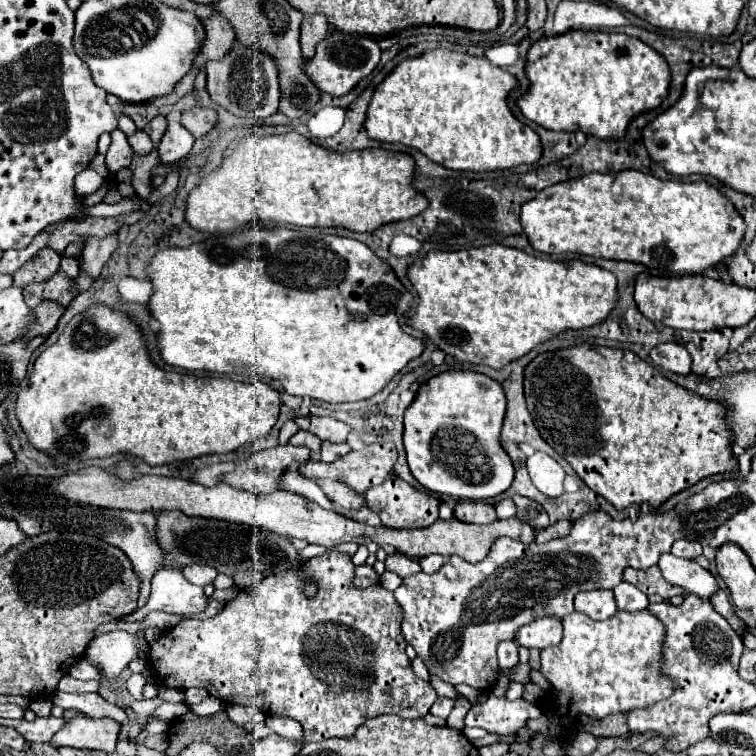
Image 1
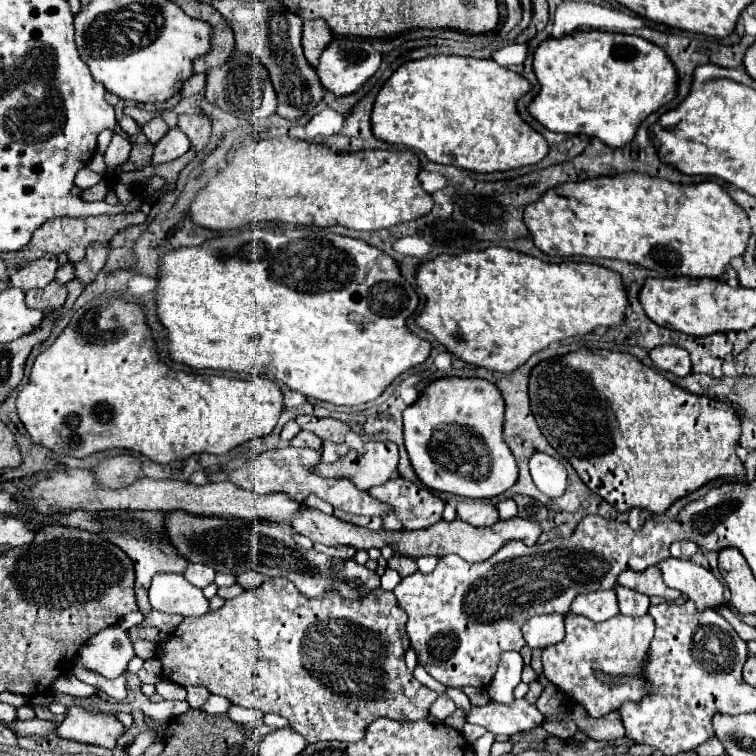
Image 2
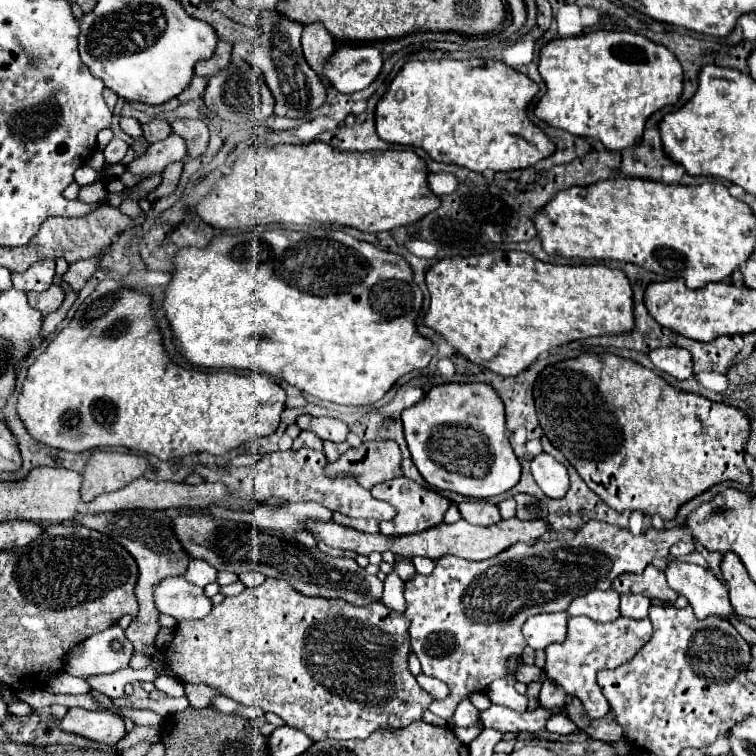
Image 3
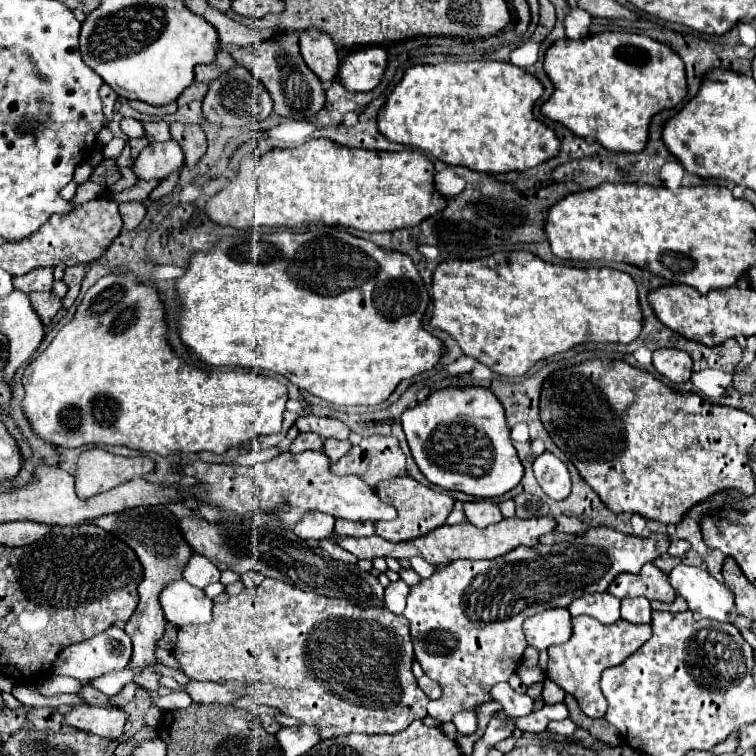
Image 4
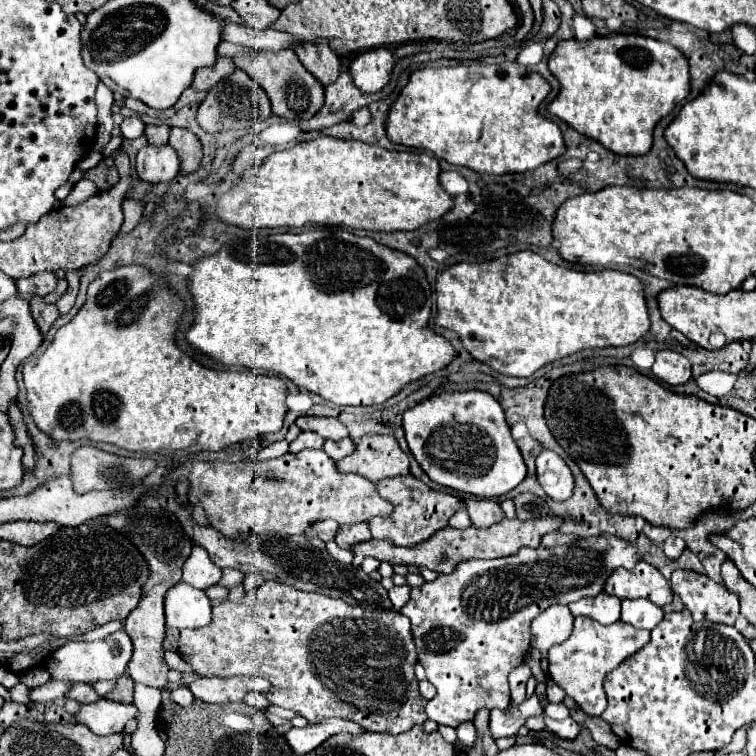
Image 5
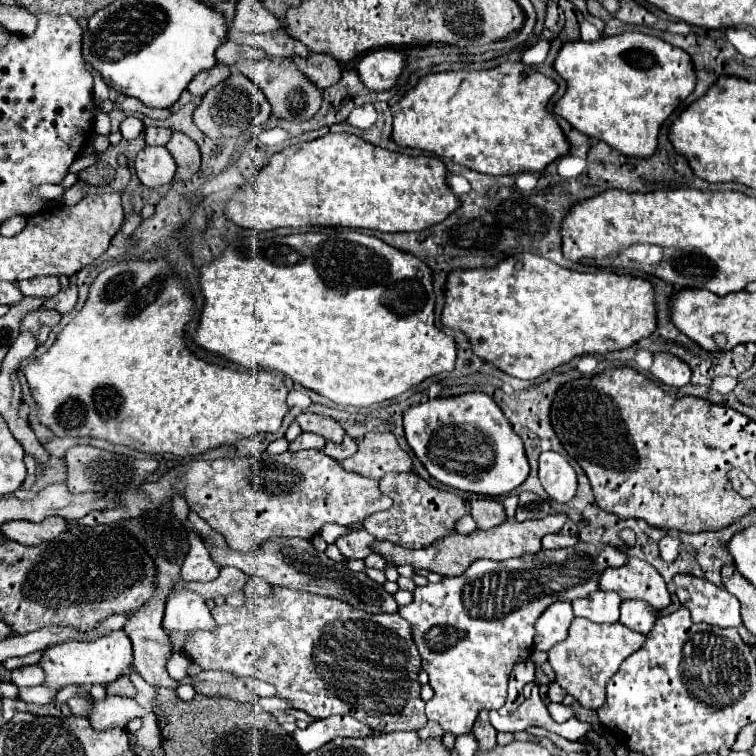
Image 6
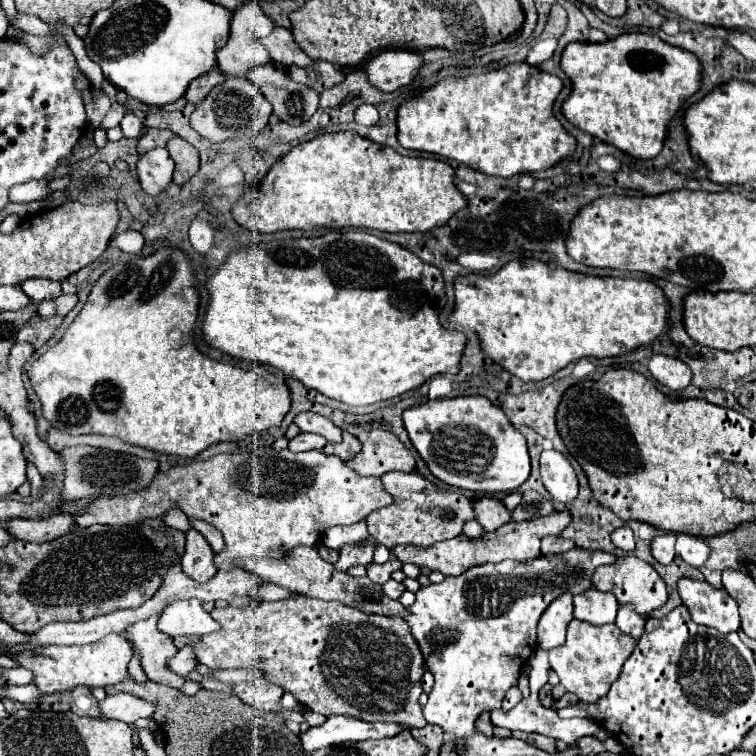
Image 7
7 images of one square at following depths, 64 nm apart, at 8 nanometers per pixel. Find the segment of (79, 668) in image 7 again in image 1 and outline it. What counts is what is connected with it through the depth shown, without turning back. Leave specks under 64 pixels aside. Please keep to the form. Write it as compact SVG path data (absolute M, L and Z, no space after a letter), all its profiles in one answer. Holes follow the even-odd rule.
M114 630L96 636L86 652L84 658L98 666L100 672L108 678L114 680L120 676L120 672L138 656L138 650L134 646L134 634L128 634L124 630Z

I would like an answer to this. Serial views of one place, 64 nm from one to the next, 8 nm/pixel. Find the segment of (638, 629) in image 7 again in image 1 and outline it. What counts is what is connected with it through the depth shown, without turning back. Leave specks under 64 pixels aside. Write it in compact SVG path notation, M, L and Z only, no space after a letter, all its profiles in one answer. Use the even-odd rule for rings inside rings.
M620 582L614 588L614 596L616 596L618 610L638 612L638 610L648 608L648 596L644 592L640 592L638 588L634 588L632 584L628 584L628 582Z

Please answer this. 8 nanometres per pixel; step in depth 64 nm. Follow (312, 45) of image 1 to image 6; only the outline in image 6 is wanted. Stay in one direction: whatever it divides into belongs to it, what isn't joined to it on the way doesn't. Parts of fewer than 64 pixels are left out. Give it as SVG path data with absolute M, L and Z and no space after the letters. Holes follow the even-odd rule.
M312 54L308 60L296 56L294 64L298 72L304 74L308 80L312 80L312 84L316 84L316 88L320 90L326 90L328 86L336 84L342 76L340 64L328 54Z

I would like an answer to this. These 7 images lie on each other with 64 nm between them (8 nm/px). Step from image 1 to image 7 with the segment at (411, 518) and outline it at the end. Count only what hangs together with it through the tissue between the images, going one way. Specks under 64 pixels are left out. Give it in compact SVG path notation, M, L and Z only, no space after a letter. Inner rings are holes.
M388 472L382 476L384 488L392 494L394 502L388 508L372 512L366 522L368 522L368 532L370 536L386 546L394 548L398 544L416 544L416 546L430 546L434 542L450 540L454 536L462 534L462 528L468 520L476 520L476 512L472 508L472 500L464 496L458 490L444 490L426 480L422 474L412 472Z

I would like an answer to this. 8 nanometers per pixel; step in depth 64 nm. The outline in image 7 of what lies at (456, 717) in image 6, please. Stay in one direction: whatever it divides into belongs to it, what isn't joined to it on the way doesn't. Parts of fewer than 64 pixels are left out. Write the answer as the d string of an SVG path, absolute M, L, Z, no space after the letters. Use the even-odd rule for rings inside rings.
M572 548L558 556L540 556L526 562L504 560L500 564L474 566L462 576L446 578L440 584L430 584L416 592L416 602L410 608L406 622L410 624L412 636L416 638L428 670L434 674L436 684L424 706L424 718L428 724L440 726L458 738L474 732L474 722L482 710L496 710L502 704L504 694L516 686L520 670L526 666L536 644L536 624L542 612L552 600L564 592L582 594L592 586L592 574L602 564L612 564L616 556L606 552L592 552Z

